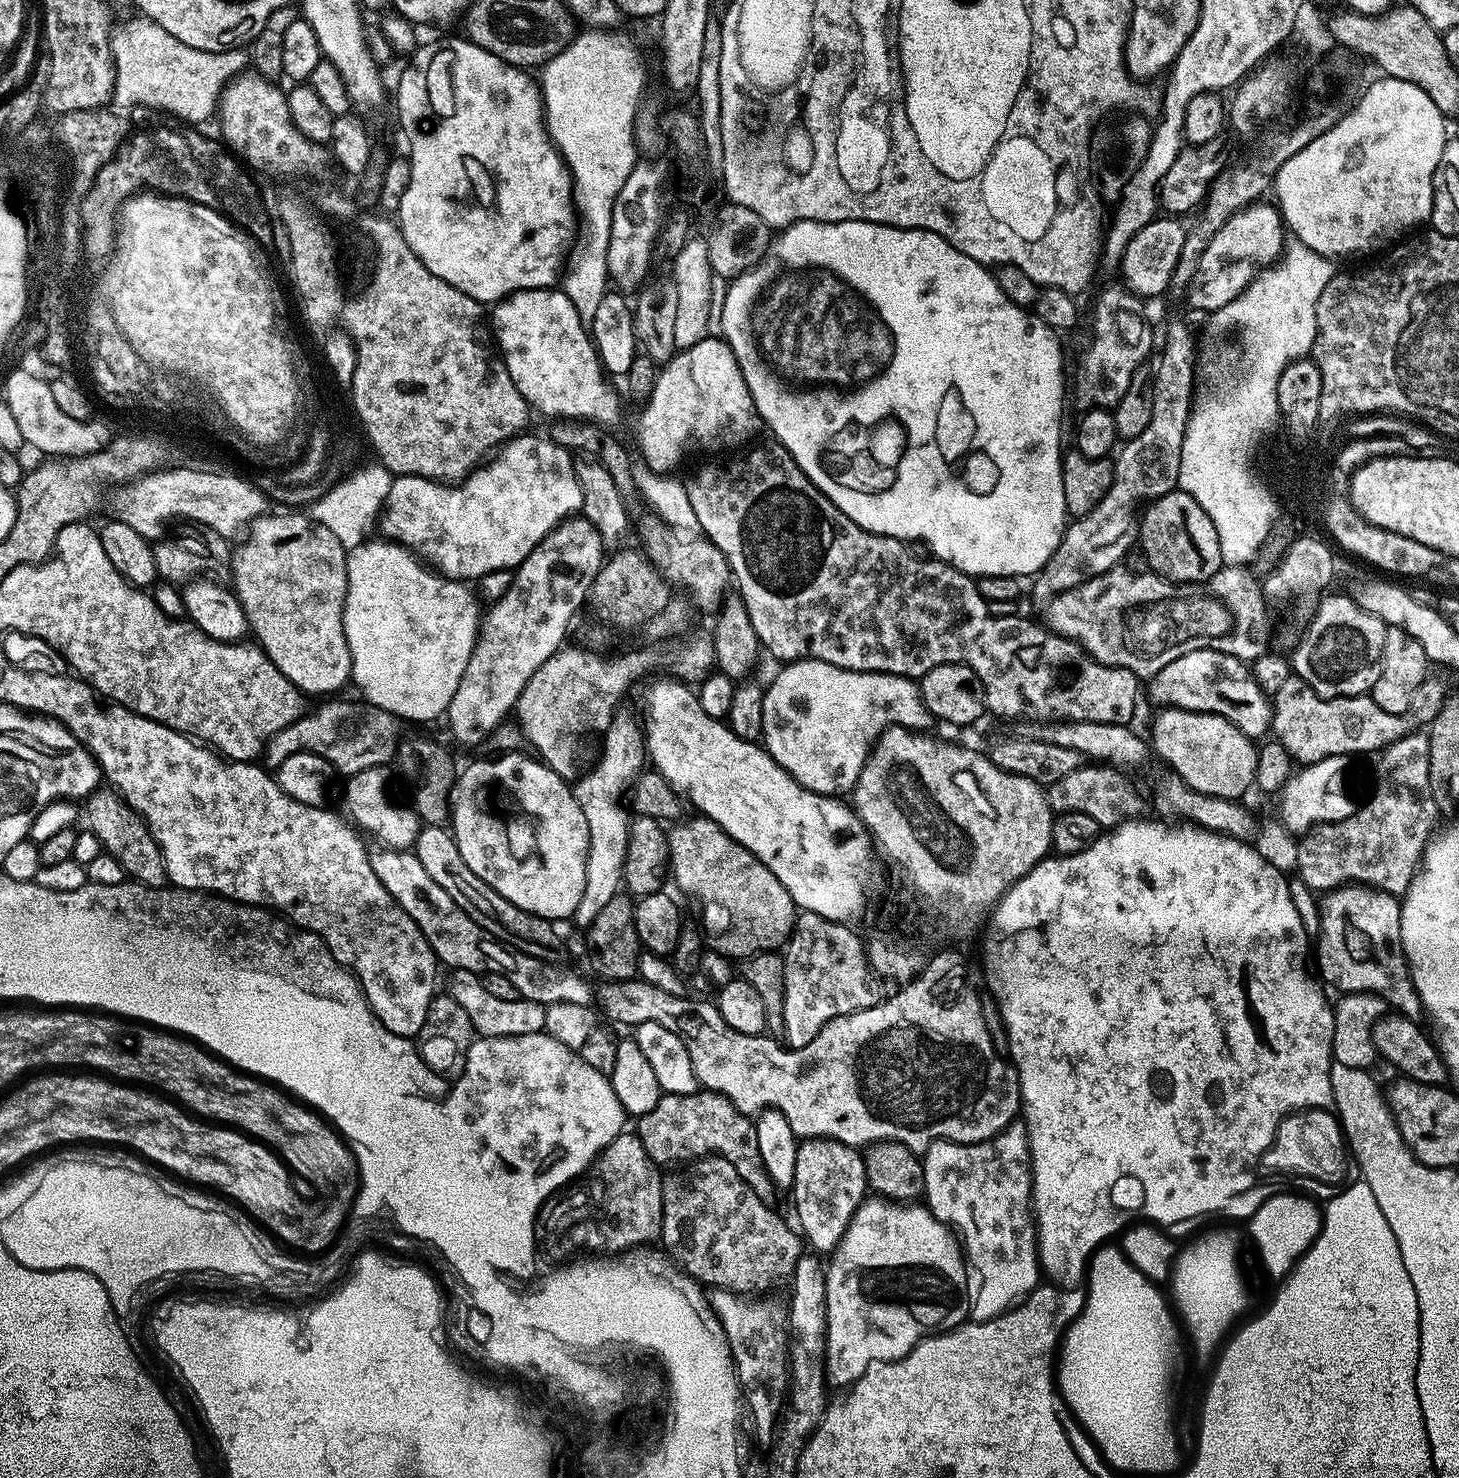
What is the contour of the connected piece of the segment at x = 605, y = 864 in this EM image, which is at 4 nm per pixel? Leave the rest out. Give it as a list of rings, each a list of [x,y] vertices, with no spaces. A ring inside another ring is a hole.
[[[617,711],[612,722],[603,733],[604,750],[595,764],[585,771],[573,785],[575,800],[582,807],[586,826],[590,829],[590,846],[587,850],[586,887],[582,899],[572,917],[574,923],[587,928],[598,916],[602,907],[610,902],[621,889],[624,875],[626,850],[628,849],[630,815],[622,806],[628,784],[637,779],[641,766],[646,762],[646,737],[641,723],[624,712]]]

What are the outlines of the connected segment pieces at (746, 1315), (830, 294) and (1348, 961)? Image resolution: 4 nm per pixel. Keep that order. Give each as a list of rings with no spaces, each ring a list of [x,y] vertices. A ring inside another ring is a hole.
[[[716,1290],[711,1293],[710,1307],[720,1319],[720,1325],[728,1339],[742,1396],[746,1401],[747,1411],[748,1408],[752,1411],[752,1420],[756,1423],[755,1443],[768,1446],[774,1439],[774,1429],[781,1415],[780,1407],[783,1404],[785,1407],[786,1397],[790,1392],[790,1373],[785,1305],[776,1300],[764,1299],[768,1298],[745,1298],[734,1292]]]
[[[800,220],[796,224],[790,224],[783,229],[768,245],[768,253],[750,270],[746,270],[741,276],[736,277],[727,285],[728,293],[724,296],[724,305],[720,308],[720,328],[722,338],[730,346],[738,366],[742,370],[742,378],[746,378],[746,386],[752,395],[752,401],[756,407],[757,417],[768,423],[768,428],[773,432],[775,439],[798,462],[800,469],[814,482],[816,489],[846,518],[850,518],[862,530],[873,532],[879,536],[895,536],[896,539],[905,542],[913,542],[921,536],[928,543],[928,548],[933,557],[943,560],[946,564],[953,564],[960,572],[967,576],[979,578],[981,576],[1015,576],[1017,578],[1035,577],[1040,569],[1046,566],[1050,554],[1058,550],[1058,542],[1064,537],[1066,521],[1069,519],[1066,506],[1066,494],[1062,490],[1062,447],[1060,448],[1060,423],[1064,420],[1064,352],[1060,349],[1058,332],[1032,310],[1019,308],[1012,300],[1002,294],[995,275],[987,267],[980,265],[970,254],[962,254],[946,238],[934,234],[930,230],[918,230],[917,228],[895,228],[885,224],[874,222],[862,222],[861,220]]]
[[[1352,882],[1323,893],[1319,901],[1319,914],[1320,930],[1314,940],[1314,956],[1316,952],[1316,964],[1320,967],[1319,979],[1325,985],[1333,984],[1340,994],[1372,992],[1382,997],[1389,1009],[1410,1020],[1419,1021],[1422,1016],[1420,999],[1416,987],[1412,985],[1404,948],[1400,945],[1400,900],[1389,892]]]

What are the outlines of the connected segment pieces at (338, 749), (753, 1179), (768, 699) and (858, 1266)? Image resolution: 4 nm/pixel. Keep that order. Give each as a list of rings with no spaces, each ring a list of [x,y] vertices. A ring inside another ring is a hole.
[[[340,698],[329,699],[332,701],[322,705],[317,712],[309,711],[296,719],[290,726],[286,726],[286,730],[280,730],[278,734],[274,734],[274,738],[268,740],[268,747],[262,753],[263,767],[268,770],[278,769],[282,766],[282,762],[286,762],[286,758],[290,758],[290,754],[299,752],[313,752],[326,758],[337,773],[343,774],[345,777],[354,776],[362,770],[391,765],[391,760],[393,763],[397,759],[398,749],[402,743],[401,721],[397,717],[391,716],[386,710],[367,702],[361,702],[359,699],[356,699],[357,701],[336,699]]]
[[[698,1090],[694,1094],[661,1095],[658,1106],[654,1106],[650,1114],[639,1117],[635,1124],[635,1135],[639,1136],[642,1146],[646,1146],[646,1154],[650,1154],[657,1166],[676,1166],[705,1156],[720,1156],[738,1170],[738,1178],[742,1178],[764,1204],[771,1205],[778,1195],[770,1174],[766,1174],[766,1166],[762,1166],[762,1154],[758,1154],[758,1134],[753,1117],[737,1110],[722,1094]]]
[[[800,657],[785,663],[783,668],[765,687],[763,696],[761,732],[762,746],[800,786],[822,793],[824,796],[842,796],[856,786],[869,751],[885,729],[910,728],[926,732],[936,724],[921,696],[919,683],[913,678],[889,672],[846,670],[821,659]]]
[[[868,1198],[850,1218],[842,1238],[826,1264],[828,1307],[828,1353],[826,1380],[829,1385],[851,1386],[871,1364],[901,1360],[919,1340],[951,1332],[969,1319],[966,1288],[968,1269],[962,1245],[955,1232],[937,1220],[927,1207],[916,1202],[893,1202]],[[899,1268],[925,1268],[929,1276],[892,1276]]]

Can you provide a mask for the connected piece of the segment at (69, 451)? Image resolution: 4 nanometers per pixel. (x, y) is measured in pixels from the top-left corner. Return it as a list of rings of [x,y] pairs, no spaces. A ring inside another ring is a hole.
[[[20,368],[12,372],[4,380],[3,403],[10,406],[10,414],[18,421],[18,430],[22,430],[22,438],[30,449],[37,448],[45,452],[48,458],[71,458],[89,456],[111,444],[114,433],[97,418],[79,420],[70,418],[61,410],[54,399],[51,383],[46,379],[39,380],[32,372]]]

